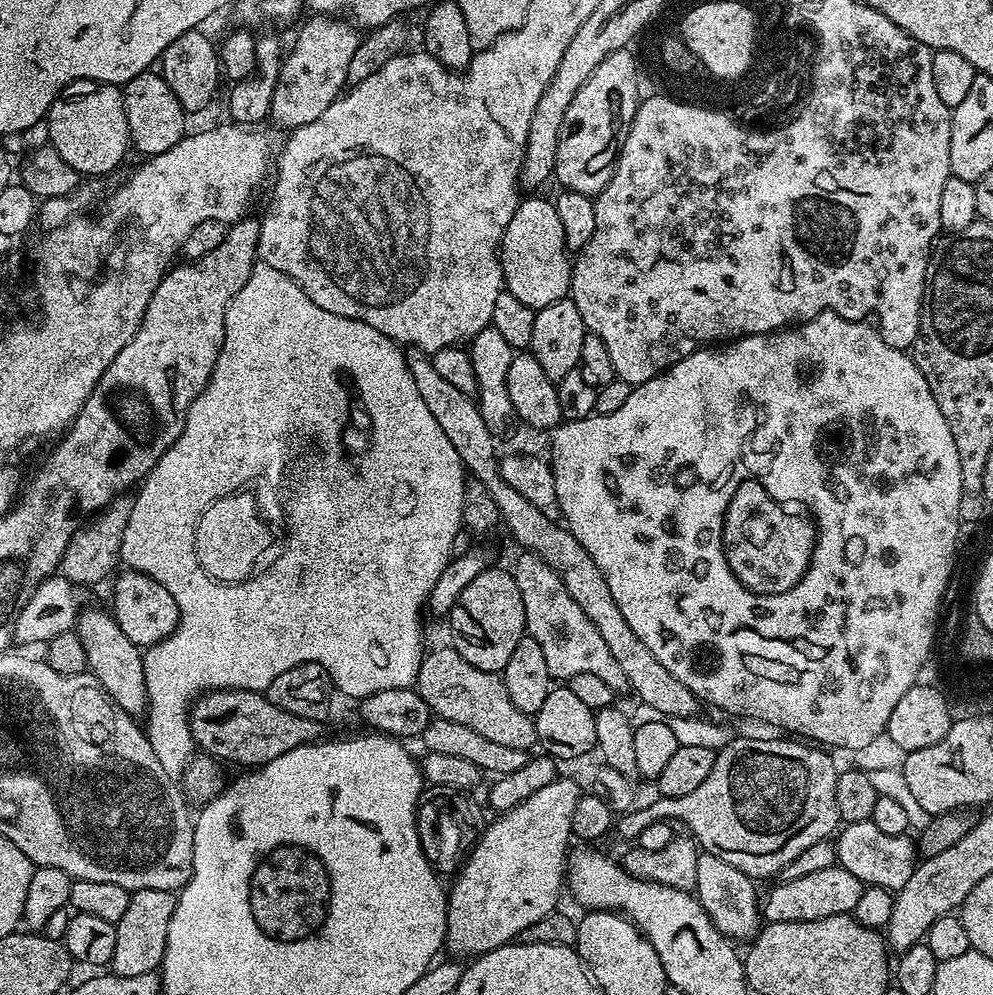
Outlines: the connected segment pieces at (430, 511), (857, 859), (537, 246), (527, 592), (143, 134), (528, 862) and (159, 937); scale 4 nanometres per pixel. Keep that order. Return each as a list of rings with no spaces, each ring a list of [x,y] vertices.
[[[257,262],[252,267],[252,273],[248,279],[252,283],[252,292],[240,292],[230,302],[230,306],[226,310],[226,318],[224,319],[222,350],[218,354],[218,362],[214,366],[212,376],[202,390],[202,394],[198,394],[198,398],[194,398],[194,402],[188,411],[186,426],[178,438],[178,442],[174,442],[174,446],[170,446],[166,450],[166,454],[162,454],[162,458],[152,467],[150,474],[139,485],[138,491],[135,493],[135,495],[137,494],[136,500],[134,499],[131,503],[132,510],[129,522],[126,524],[125,534],[122,536],[121,561],[131,571],[146,574],[150,578],[157,580],[162,586],[166,586],[166,590],[170,590],[170,594],[180,611],[180,621],[176,629],[165,640],[153,644],[151,648],[143,653],[146,694],[148,695],[148,706],[146,709],[146,717],[148,716],[148,724],[146,723],[148,741],[150,746],[154,746],[154,754],[158,754],[158,762],[162,762],[162,770],[166,770],[166,774],[170,774],[173,778],[183,777],[185,770],[188,769],[188,763],[192,761],[192,757],[197,751],[197,746],[192,740],[192,734],[188,731],[188,713],[190,705],[195,701],[196,697],[202,696],[206,692],[217,688],[233,688],[234,690],[267,693],[270,682],[274,682],[274,678],[278,678],[278,674],[286,674],[286,670],[290,670],[299,664],[322,665],[327,670],[328,677],[332,679],[335,691],[339,695],[341,692],[344,696],[363,698],[374,694],[378,690],[413,687],[418,678],[420,664],[424,660],[426,651],[424,636],[420,633],[420,611],[422,613],[425,611],[428,595],[434,590],[434,582],[438,582],[438,574],[442,574],[442,570],[446,570],[446,566],[452,561],[453,539],[456,534],[461,532],[464,523],[464,515],[462,514],[462,502],[464,501],[464,490],[466,487],[464,463],[462,458],[458,458],[458,450],[454,450],[450,438],[446,438],[442,426],[438,426],[437,420],[434,419],[434,414],[430,414],[430,406],[426,406],[422,394],[418,394],[418,386],[414,384],[414,378],[410,374],[407,362],[404,360],[404,352],[401,345],[397,344],[395,340],[392,340],[386,334],[376,332],[374,326],[366,326],[366,322],[358,322],[356,320],[352,324],[332,324],[330,310],[322,310],[322,306],[314,306],[314,302],[310,302],[307,294],[289,276],[281,272],[274,276],[272,274],[273,270],[274,266]]]
[[[871,819],[844,824],[834,840],[837,865],[850,870],[854,878],[869,888],[884,888],[893,894],[898,893],[902,886],[906,886],[906,882],[910,882],[910,874],[914,874],[918,863],[918,844],[910,837],[908,834],[886,834],[883,830],[878,830]]]
[[[540,194],[529,196],[532,196],[529,200],[528,197],[521,199],[514,210],[514,218],[510,218],[510,226],[506,226],[498,259],[504,271],[506,291],[526,302],[526,306],[539,310],[569,295],[572,264],[555,203],[551,199],[543,200]]]
[[[521,555],[521,560],[514,567],[518,590],[522,594],[522,606],[526,610],[524,627],[527,635],[542,646],[542,655],[546,657],[546,666],[550,674],[560,682],[567,682],[574,674],[593,671],[594,664],[584,660],[584,652],[600,652],[602,645],[598,630],[578,610],[578,602],[566,594],[562,578],[540,556]]]
[[[149,70],[138,74],[123,85],[124,109],[128,119],[128,138],[133,149],[141,152],[141,157],[157,156],[173,148],[186,134],[183,106],[174,98],[174,90],[166,86],[159,71]]]
[[[557,778],[542,790],[518,802],[507,812],[499,813],[492,825],[485,827],[480,833],[463,868],[455,873],[456,880],[447,889],[448,898],[448,934],[447,951],[456,956],[475,958],[485,956],[490,950],[511,944],[526,930],[526,926],[534,926],[538,918],[546,918],[546,914],[557,911],[560,900],[560,887],[566,884],[566,861],[570,856],[568,840],[573,839],[570,818],[574,818],[574,806],[578,806],[578,798],[582,794],[572,780]]]
[[[143,888],[132,893],[130,906],[126,906],[126,914],[118,918],[114,934],[114,958],[111,971],[118,976],[131,978],[133,974],[156,972],[164,963],[166,954],[166,936],[170,934],[171,919],[174,918],[177,893],[166,890],[150,890]]]

